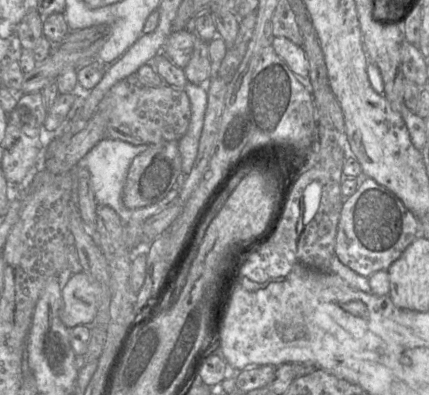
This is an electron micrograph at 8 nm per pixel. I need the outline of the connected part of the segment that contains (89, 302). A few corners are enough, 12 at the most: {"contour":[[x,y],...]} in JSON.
{"contour":[[83,272],[61,293],[62,323],[90,325],[97,314],[96,288]]}

